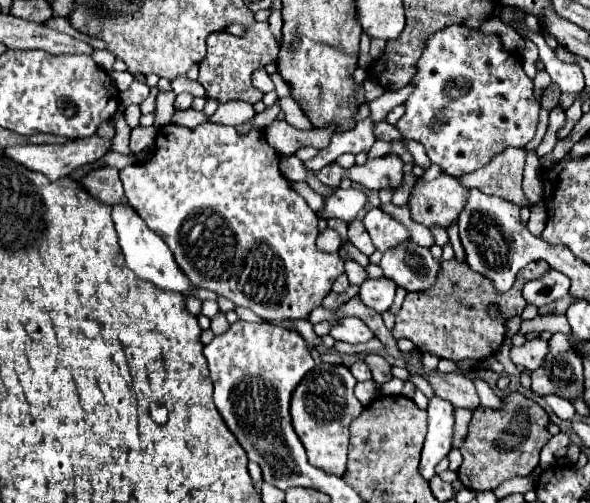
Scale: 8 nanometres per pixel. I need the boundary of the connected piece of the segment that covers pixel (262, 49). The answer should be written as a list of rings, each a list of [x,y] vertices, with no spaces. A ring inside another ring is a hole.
[[[256,22],[246,30],[246,36],[236,38],[228,32],[214,32],[208,36],[208,54],[200,62],[200,74],[198,82],[206,90],[206,98],[218,100],[218,102],[230,102],[230,100],[244,100],[250,104],[256,104],[262,100],[262,92],[256,90],[250,82],[250,76],[254,70],[264,68],[268,62],[276,62],[278,56],[278,42],[274,34],[270,32],[264,22]]]

